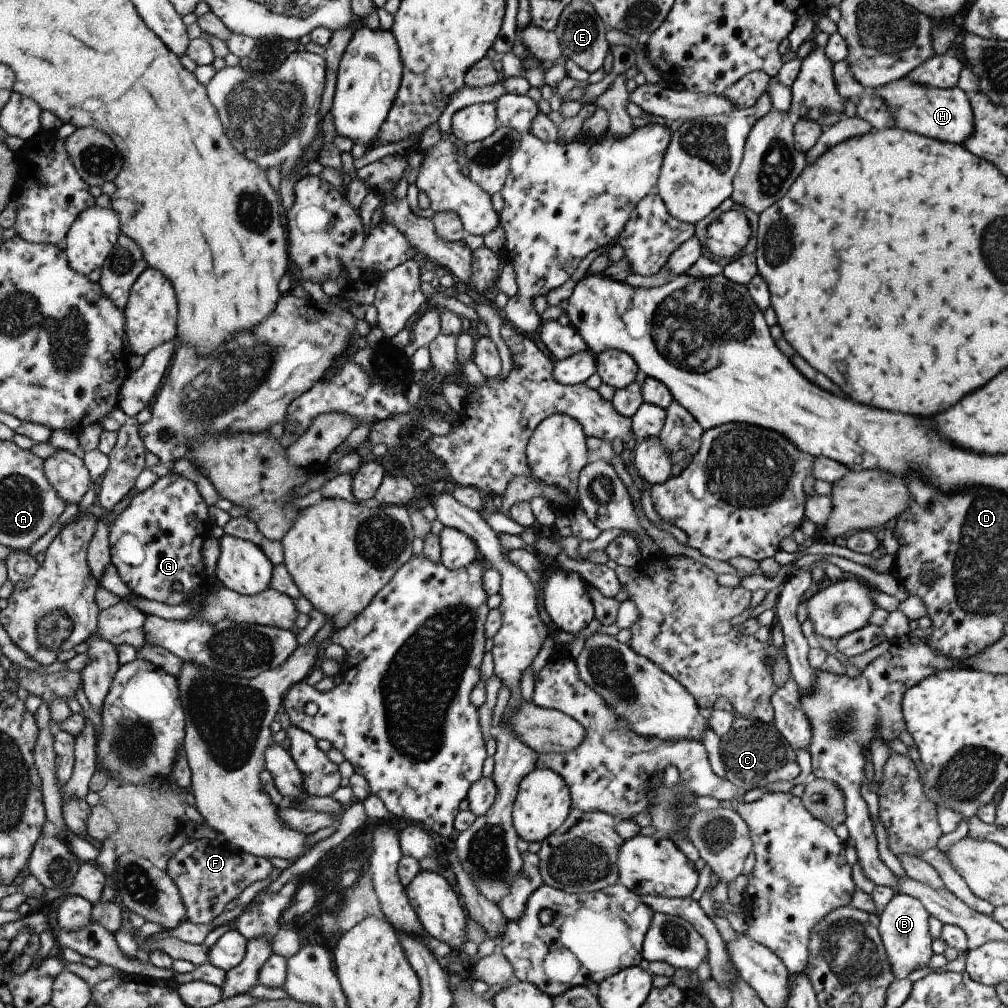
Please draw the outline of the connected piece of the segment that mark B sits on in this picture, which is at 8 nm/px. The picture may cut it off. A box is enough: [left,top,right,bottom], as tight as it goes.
[878,893,931,980]

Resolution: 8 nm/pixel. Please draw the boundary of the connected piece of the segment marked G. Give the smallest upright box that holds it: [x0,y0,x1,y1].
[106,473,213,605]

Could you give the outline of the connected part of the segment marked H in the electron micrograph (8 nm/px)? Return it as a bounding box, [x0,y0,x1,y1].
[873,77,972,144]

